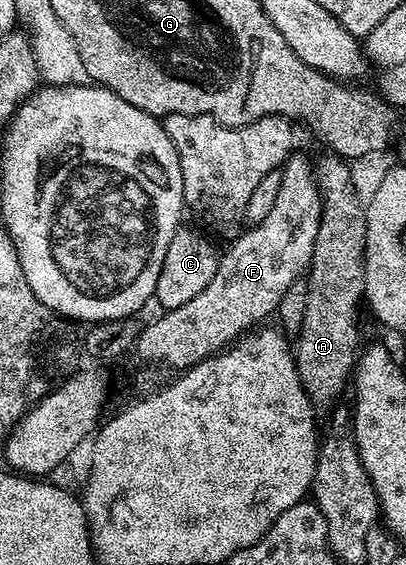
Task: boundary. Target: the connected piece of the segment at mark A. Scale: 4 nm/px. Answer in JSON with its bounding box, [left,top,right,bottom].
[294,154,367,405]

